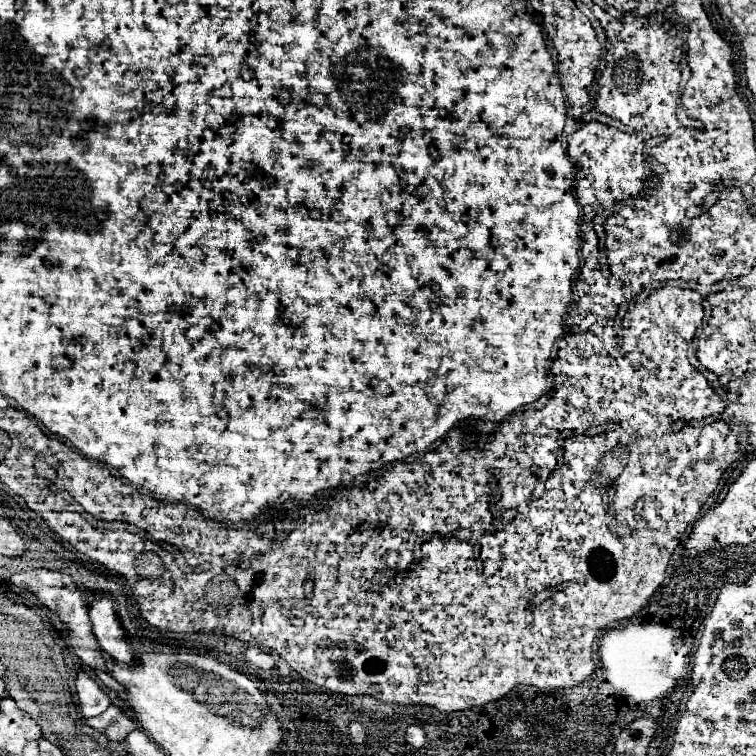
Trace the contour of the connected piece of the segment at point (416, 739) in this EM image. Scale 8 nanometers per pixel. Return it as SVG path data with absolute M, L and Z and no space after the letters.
M417 724L410 725L405 733L406 741L416 749L420 749L426 742L426 734Z

